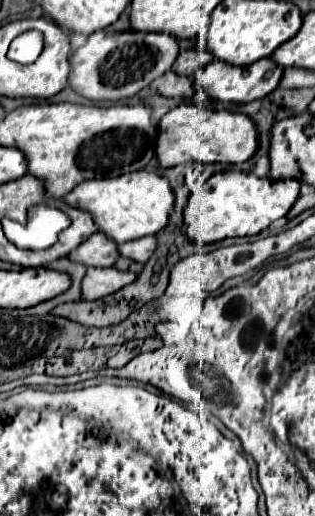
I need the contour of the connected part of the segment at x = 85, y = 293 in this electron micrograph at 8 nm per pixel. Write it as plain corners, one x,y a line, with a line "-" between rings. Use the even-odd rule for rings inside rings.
88,267
86,277
82,281
82,297
92,301
92,299
100,299
106,297
110,293
116,293
118,289
130,285
130,281
134,281
138,273
132,271
120,271
116,267

